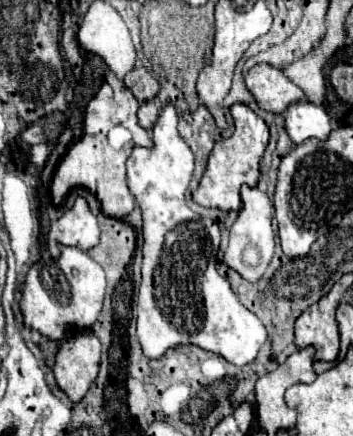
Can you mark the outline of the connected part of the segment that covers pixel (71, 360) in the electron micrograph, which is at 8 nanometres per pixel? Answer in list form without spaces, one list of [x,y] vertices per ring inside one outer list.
[[[80,333],[60,345],[52,371],[70,401],[80,401],[88,393],[98,375],[98,363],[100,341],[92,333]]]

